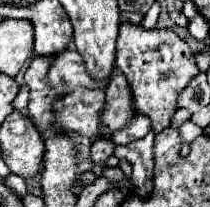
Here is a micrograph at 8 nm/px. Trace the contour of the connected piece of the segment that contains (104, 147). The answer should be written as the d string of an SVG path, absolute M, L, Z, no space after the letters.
M97 138L91 146L91 158L95 164L103 164L113 154L115 144L109 138Z

